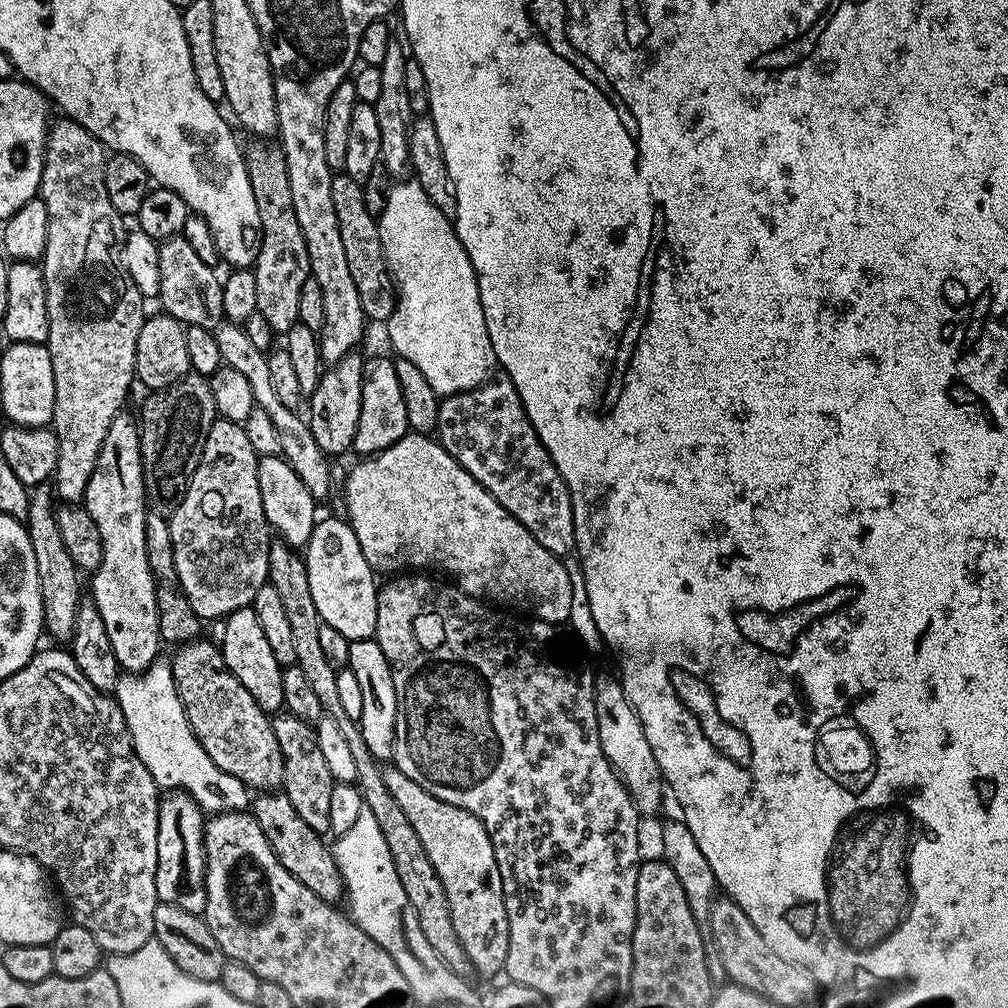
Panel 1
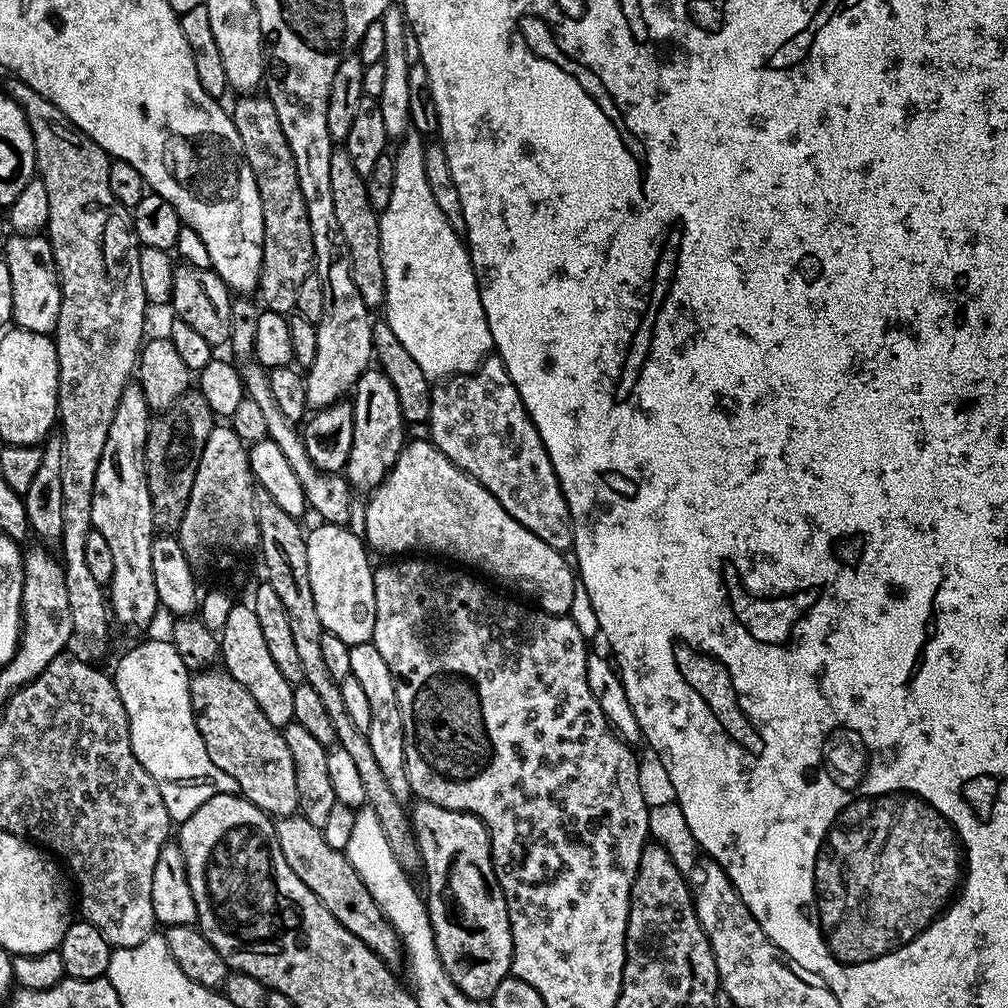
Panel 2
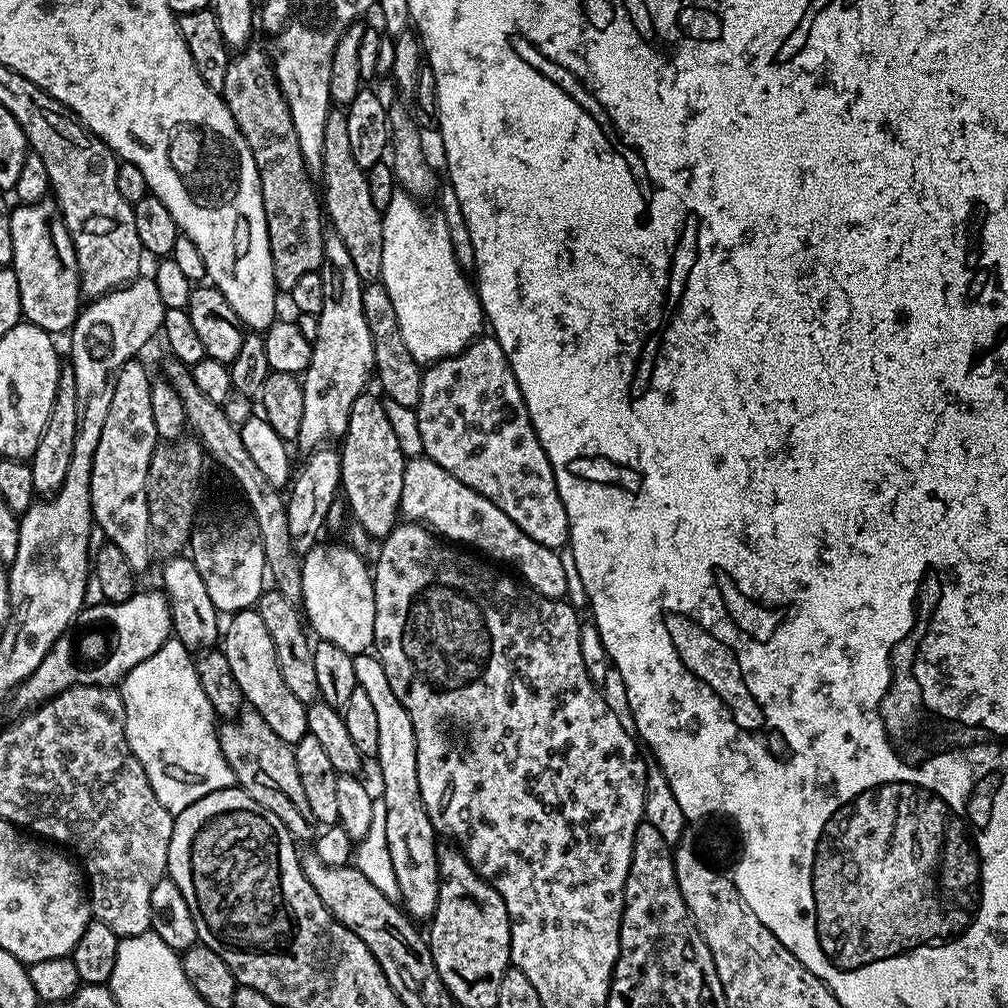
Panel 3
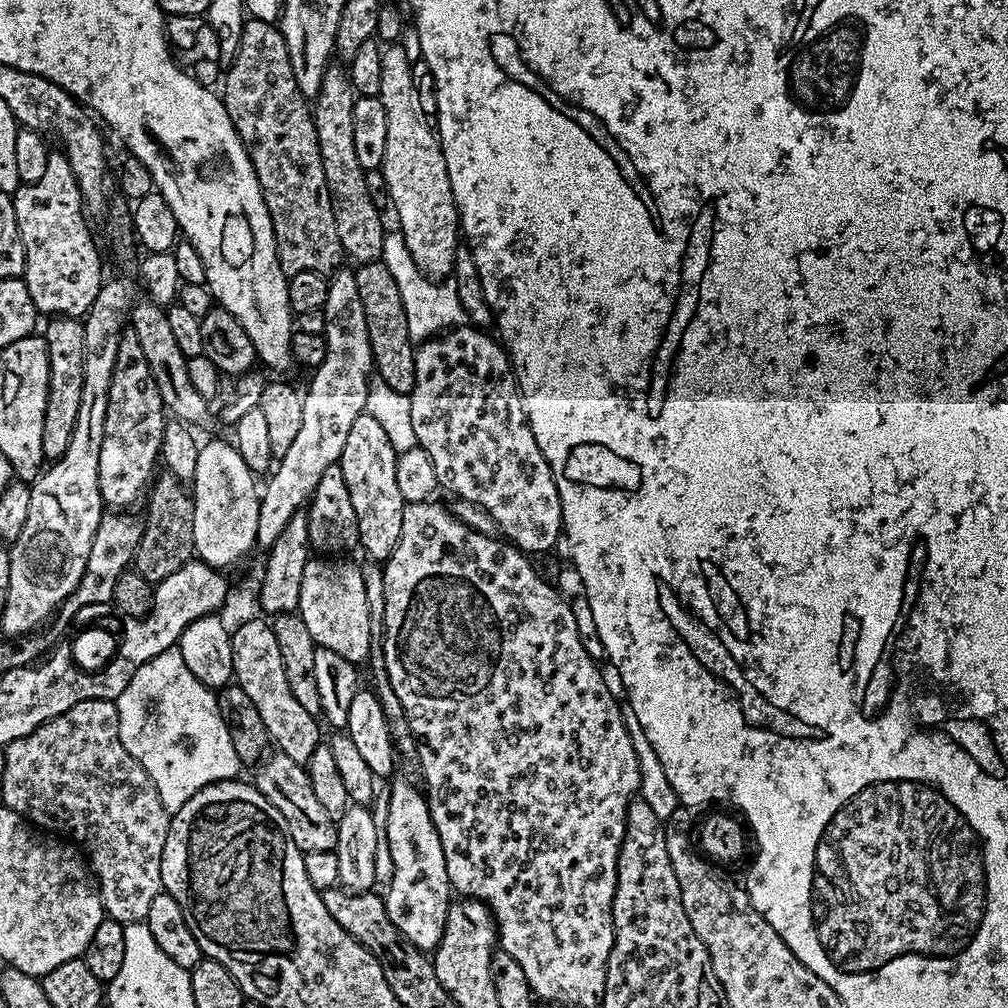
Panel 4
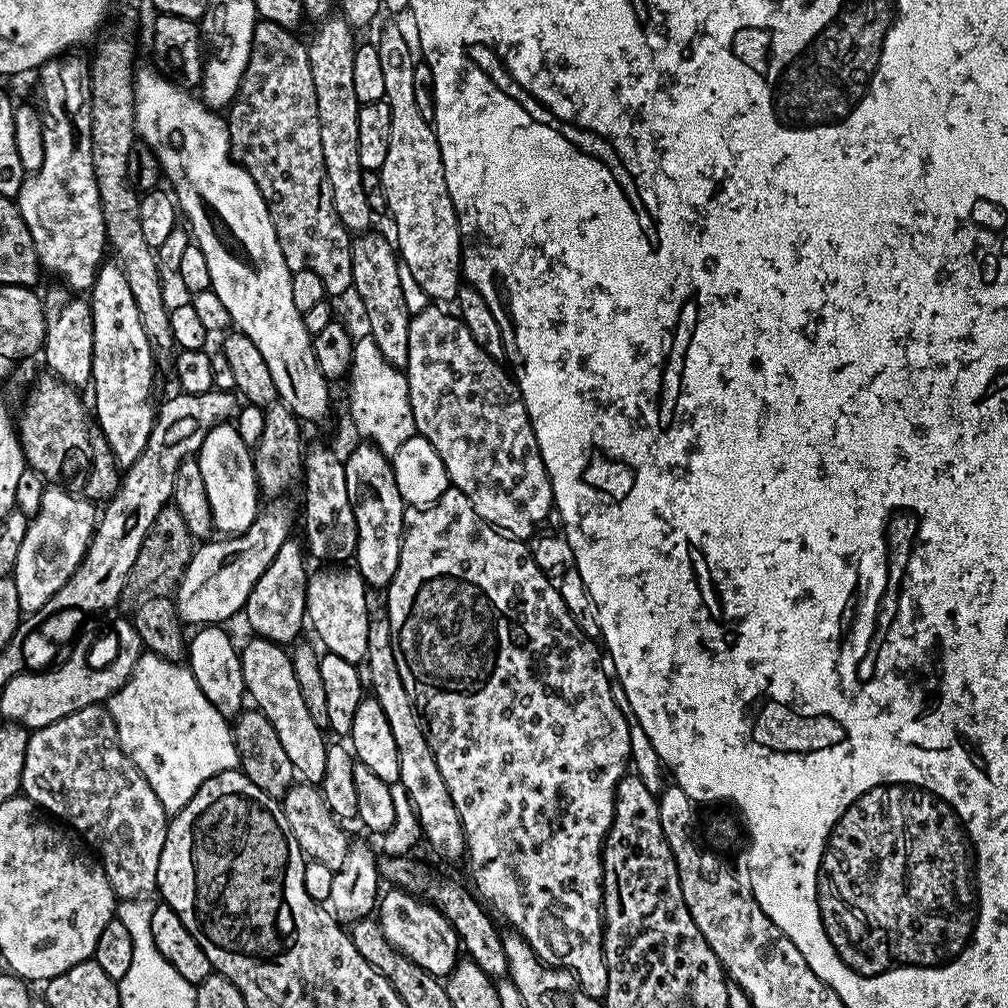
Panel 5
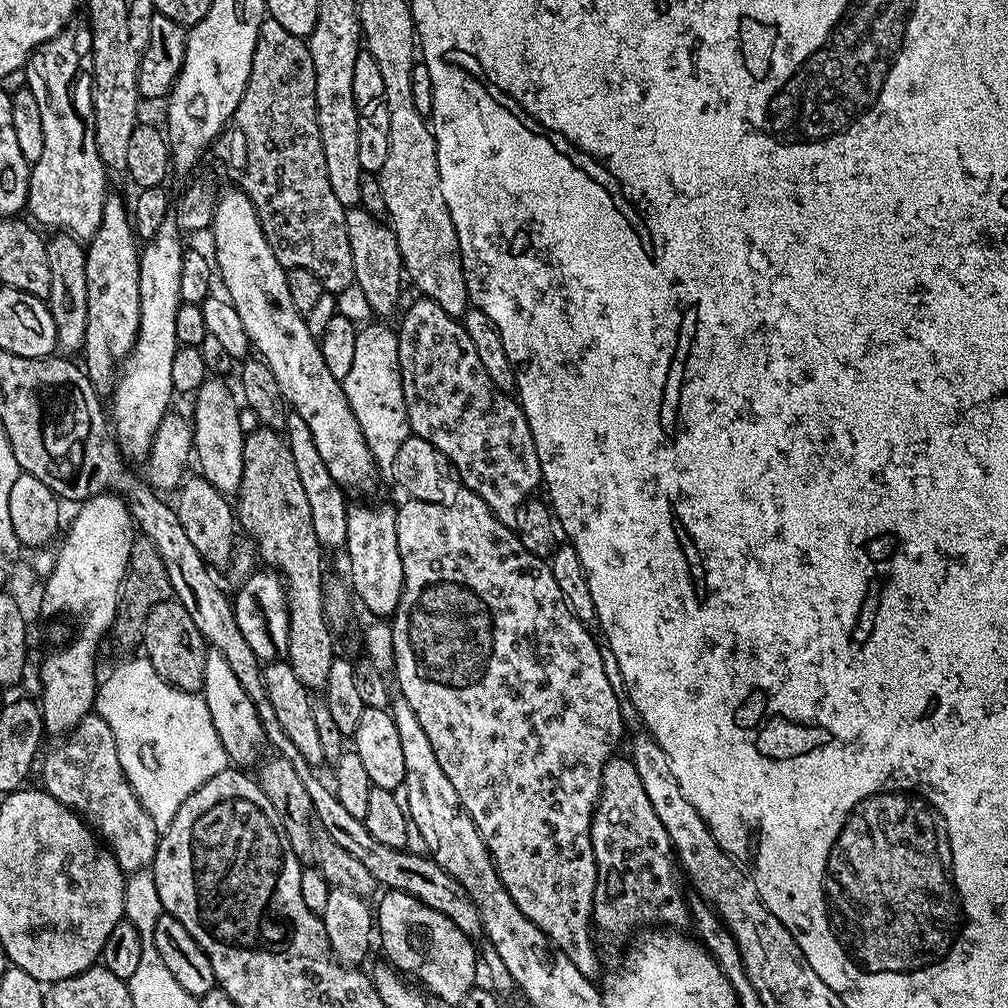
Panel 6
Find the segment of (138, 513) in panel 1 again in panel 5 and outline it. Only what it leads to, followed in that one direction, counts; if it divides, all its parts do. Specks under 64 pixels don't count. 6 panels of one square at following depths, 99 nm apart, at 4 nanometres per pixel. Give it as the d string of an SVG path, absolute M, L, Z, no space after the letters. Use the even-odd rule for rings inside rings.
M115 262L101 264L96 281L90 289L90 303L94 318L94 366L90 393L96 399L94 420L104 436L113 458L120 466L138 461L146 448L157 409L152 404L152 379L156 364L152 361L154 349L142 330L142 314L130 294L130 282Z

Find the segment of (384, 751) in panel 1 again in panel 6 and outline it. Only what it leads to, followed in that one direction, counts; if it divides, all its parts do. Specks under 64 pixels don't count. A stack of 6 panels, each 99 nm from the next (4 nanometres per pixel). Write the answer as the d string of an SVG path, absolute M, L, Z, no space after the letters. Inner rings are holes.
M391 890L385 891L383 894L384 897L382 897L383 895L379 897L380 905L375 905L374 908L374 924L379 929L380 944L384 947L385 954L388 955L387 963L397 973L403 974L405 977L413 976L413 978L408 978L415 981L417 985L425 984L433 992L431 995L435 999L441 1000L449 1006L459 1006L466 998L466 994L470 994L470 990L477 987L478 984L476 979L477 945L466 934L462 934L462 930L458 930L458 926L454 926L454 922L450 922L450 918L446 918L446 914L438 914L438 910L430 910L430 906L418 902L418 898L405 892Z

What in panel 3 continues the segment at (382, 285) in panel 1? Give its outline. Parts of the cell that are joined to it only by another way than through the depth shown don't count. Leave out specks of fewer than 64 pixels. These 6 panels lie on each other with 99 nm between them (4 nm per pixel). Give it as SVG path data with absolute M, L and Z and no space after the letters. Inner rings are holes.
M329 111L326 118L326 135L322 142L324 167L324 188L322 184L322 207L327 223L338 238L342 238L350 259L354 261L354 270L362 282L376 282L382 274L382 215L381 205L372 201L372 188L368 185L369 173L354 162L350 151L350 137L346 127L347 111Z

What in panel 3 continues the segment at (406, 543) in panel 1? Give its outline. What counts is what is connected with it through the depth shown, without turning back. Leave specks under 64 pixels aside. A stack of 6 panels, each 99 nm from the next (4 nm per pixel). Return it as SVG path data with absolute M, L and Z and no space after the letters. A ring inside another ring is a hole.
M412 458L405 463L400 516L405 521L424 525L437 536L457 546L475 550L489 561L501 560L509 564L516 568L515 575L523 583L546 598L564 600L568 595L565 557L560 557L561 553L557 549L534 542L534 538L510 522L510 518L506 518L506 514L502 514L502 510L498 510L490 498L470 490L470 486L458 482L454 474L446 474L446 470L442 470L442 466L433 460Z

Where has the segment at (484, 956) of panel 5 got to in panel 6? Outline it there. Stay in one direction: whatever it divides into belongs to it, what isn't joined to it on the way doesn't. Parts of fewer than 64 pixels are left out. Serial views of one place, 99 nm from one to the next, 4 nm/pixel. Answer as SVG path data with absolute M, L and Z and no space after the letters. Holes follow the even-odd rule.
M312 766L305 768L300 777L306 790L310 793L315 823L319 827L320 824L324 827L321 828L323 835L338 842L338 846L342 846L342 850L354 854L354 858L358 858L358 862L362 862L362 866L366 866L366 870L370 870L370 874L374 874L377 885L393 892L405 892L418 898L418 902L430 906L430 910L438 910L438 914L446 914L446 918L450 918L450 922L454 922L454 926L458 926L458 930L462 930L462 934L466 934L470 938L484 936L478 906L474 906L470 894L466 894L466 890L462 890L462 886L457 880L450 878L450 874L446 874L446 870L442 870L442 866L438 866L431 855L416 856L407 850L382 846L382 842L370 838L370 830L366 830L364 822L354 818L342 807L342 802L338 802L335 791L329 785L327 788L320 781L320 776L314 768Z

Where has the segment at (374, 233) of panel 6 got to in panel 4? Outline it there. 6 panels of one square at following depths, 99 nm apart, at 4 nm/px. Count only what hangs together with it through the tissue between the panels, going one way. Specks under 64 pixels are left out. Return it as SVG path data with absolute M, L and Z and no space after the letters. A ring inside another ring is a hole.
M383 259L359 265L355 269L355 274L358 298L362 298L362 310L366 310L366 330L370 338L375 375L394 390L398 390L398 394L409 395L414 390L416 348L406 326L406 310L402 310L402 294L398 294L394 274L386 270Z

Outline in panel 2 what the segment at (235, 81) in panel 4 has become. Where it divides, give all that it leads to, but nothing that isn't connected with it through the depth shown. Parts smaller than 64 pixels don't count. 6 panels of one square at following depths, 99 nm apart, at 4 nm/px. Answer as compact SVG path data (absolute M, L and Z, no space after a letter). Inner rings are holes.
M244 94L239 99L230 108L230 115L238 130L238 138L242 138L246 162L250 162L250 170L254 170L254 182L262 198L264 215L264 249L258 300L265 309L288 314L296 307L303 280L314 270L314 238L310 238L306 200L302 198L302 186L298 186L294 154L290 154L290 142L286 142L286 134L282 134L282 122L278 122L274 102L270 102L264 94Z

